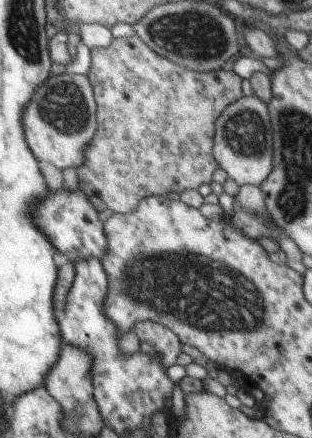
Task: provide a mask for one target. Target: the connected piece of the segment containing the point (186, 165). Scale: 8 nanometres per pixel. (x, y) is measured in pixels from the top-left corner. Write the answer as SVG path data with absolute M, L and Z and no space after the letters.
M136 35L128 39L113 37L108 47L91 49L89 54L91 64L87 77L96 102L98 133L94 132L85 149L85 163L79 165L75 172L77 189L85 194L96 210L132 213L146 196L179 194L185 189L196 189L202 183L209 184L212 173L219 167L213 156L217 117L242 97L241 79L229 65L206 73L182 68L154 53Z

